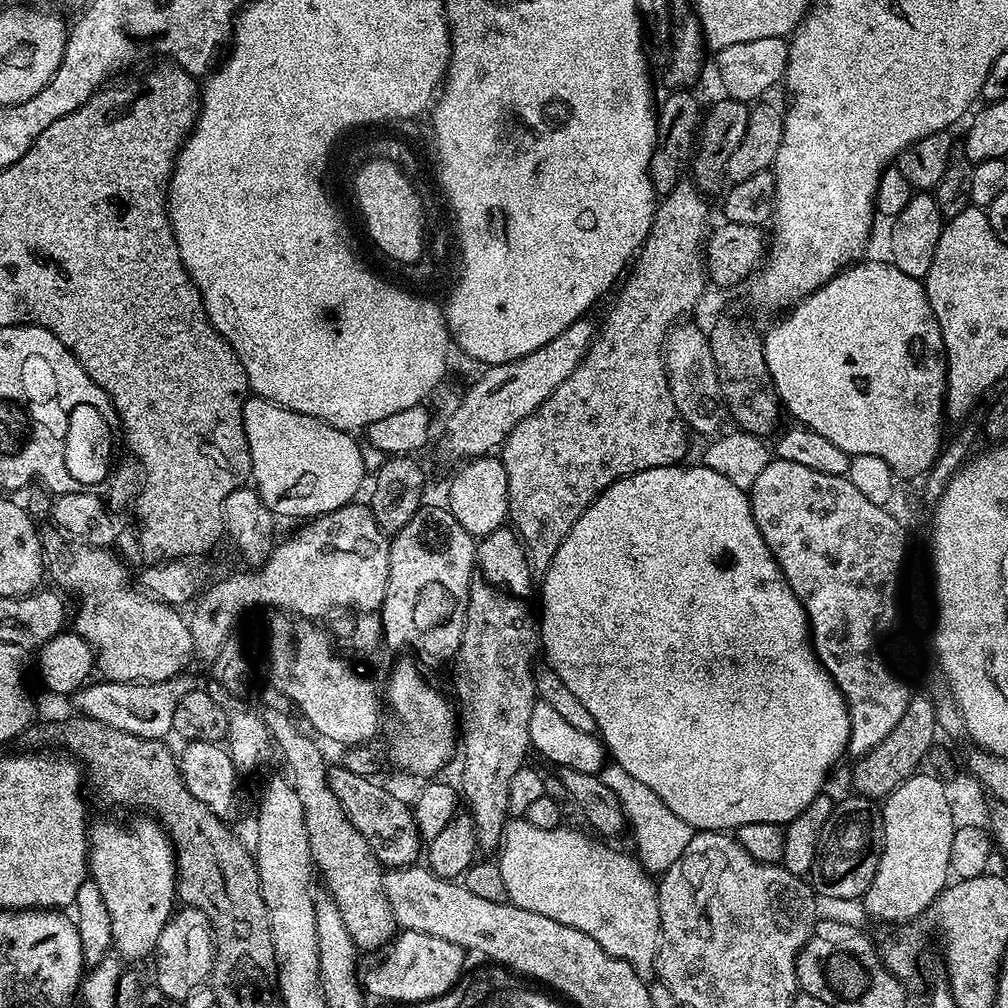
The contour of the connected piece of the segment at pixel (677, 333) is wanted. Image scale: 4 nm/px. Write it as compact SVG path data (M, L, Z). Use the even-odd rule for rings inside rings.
M688 322L677 323L664 338L664 366L668 370L670 394L674 394L674 406L679 419L693 433L696 431L700 436L712 438L725 431L724 420L726 422L729 419L729 413L724 405L722 390L719 389L718 370L705 329L700 329L696 324L684 323Z

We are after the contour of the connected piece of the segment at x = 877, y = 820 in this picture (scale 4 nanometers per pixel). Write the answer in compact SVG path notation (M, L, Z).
M852 794L849 800L841 804L839 801L833 807L830 818L826 818L826 826L822 826L816 867L810 873L815 891L821 897L829 896L832 900L859 901L870 882L874 882L883 845L884 814L881 805L875 799L859 794Z

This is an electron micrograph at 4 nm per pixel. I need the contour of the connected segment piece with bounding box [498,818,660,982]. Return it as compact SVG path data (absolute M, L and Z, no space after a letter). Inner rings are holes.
M523 818L509 819L504 828L504 839L498 849L498 865L508 899L522 910L546 914L546 918L554 918L554 922L562 922L562 926L570 926L574 930L582 930L582 934L590 934L590 938L594 938L594 942L598 942L598 946L602 946L608 956L625 960L645 982L651 981L656 971L656 955L660 949L657 885L635 855L627 856L616 848L607 848L606 845L599 844L604 842L588 836L567 826L554 830L538 830Z

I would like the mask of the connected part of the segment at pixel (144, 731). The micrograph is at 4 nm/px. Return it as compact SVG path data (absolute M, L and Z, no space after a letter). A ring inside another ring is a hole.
M188 675L171 676L168 680L159 680L153 684L131 684L100 678L72 693L70 703L76 707L75 711L79 715L106 722L106 726L114 726L114 730L126 730L126 734L134 734L138 738L164 740L172 732L174 710L178 710L178 702L182 702L186 694L197 691L195 678Z

